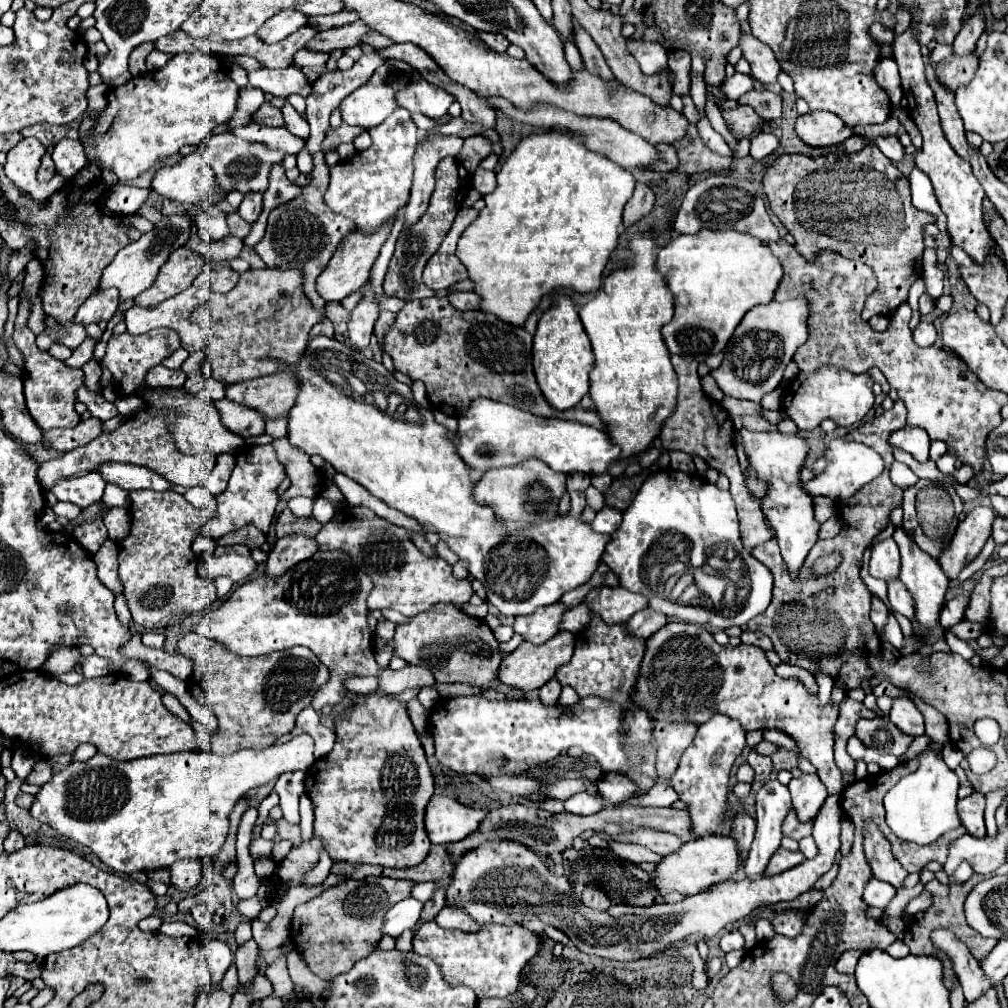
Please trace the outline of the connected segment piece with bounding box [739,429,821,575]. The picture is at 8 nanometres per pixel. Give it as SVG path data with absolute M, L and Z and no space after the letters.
M741 429L739 435L741 435L741 443L743 443L745 455L749 459L749 465L757 471L757 479L767 485L765 495L759 499L761 511L765 513L765 517L771 521L771 525L775 529L775 537L779 541L781 555L783 555L785 563L789 565L791 575L797 575L809 549L817 543L819 527L821 527L813 513L815 511L813 495L809 495L801 487L801 479L799 479L799 473L805 465L807 453L809 453L809 445L797 433L795 435L785 435L779 431L753 433L753 431Z

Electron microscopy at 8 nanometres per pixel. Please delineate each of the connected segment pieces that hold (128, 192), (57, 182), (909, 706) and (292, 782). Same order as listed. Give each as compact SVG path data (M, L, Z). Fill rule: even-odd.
M115 185L109 189L107 195L107 209L119 215L131 215L139 209L139 203L145 201L149 189L139 189L139 187L121 187Z
M27 137L7 153L7 163L5 163L7 177L15 185L19 185L19 189L25 189L39 201L49 199L53 193L63 189L64 183L67 185L67 180L59 174L56 174L49 182L39 183L37 181L35 173L45 153L47 149L43 143L39 143L33 137Z
M895 697L889 709L889 719L907 735L923 735L923 715L911 701L911 697Z
M291 771L283 773L275 783L275 791L281 797L279 807L283 809L283 819L295 825L299 823L299 797L305 793L303 779L305 779L303 771Z

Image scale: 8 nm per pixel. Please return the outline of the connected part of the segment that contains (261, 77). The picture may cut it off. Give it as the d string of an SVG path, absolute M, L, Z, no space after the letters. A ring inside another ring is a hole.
M287 67L287 69L259 69L259 71L249 71L249 83L253 87L259 87L263 93L287 99L289 95L297 93L301 97L311 95L313 83L301 73L297 67Z

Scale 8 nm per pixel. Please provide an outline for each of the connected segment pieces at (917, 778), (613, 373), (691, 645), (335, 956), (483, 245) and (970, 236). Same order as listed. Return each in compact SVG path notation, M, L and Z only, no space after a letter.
M927 749L923 753L917 755L919 759L919 769L907 777L903 777L895 787L891 787L891 791L885 795L885 809L887 809L887 825L891 827L891 831L900 839L907 842L916 843L916 835L919 835L919 843L921 839L925 839L925 843L933 843L937 841L945 831L955 829L961 825L959 815L957 815L957 775L945 765L945 761L935 753L935 749Z
M635 237L631 243L631 249L635 253L631 259L633 265L611 273L603 281L605 297L595 297L583 309L579 309L579 317L595 353L589 397L593 401L595 413L599 415L599 421L603 423L603 431L607 433L613 445L621 447L619 461L635 459L643 451L651 449L653 441L661 433L665 419L675 413L677 405L677 373L671 365L669 351L661 337L661 327L673 319L673 295L661 279L661 273L657 273L655 269L653 247L655 245L649 237Z
M669 621L659 629L655 635L647 639L645 655L639 667L639 677L635 683L635 691L631 699L647 709L649 717L655 721L687 721L693 725L703 725L711 719L715 713L723 713L731 719L741 721L741 725L751 731L751 729L779 729L787 735L791 735L799 749L801 755L807 757L815 767L819 779L827 785L829 795L837 795L843 791L843 773L833 761L833 725L835 717L839 715L837 705L827 703L825 707L819 705L817 695L811 695L803 683L795 677L783 679L775 675L771 663L765 657L765 651L753 645L719 645L709 631L705 631L699 625L693 623L681 623L681 621Z
M365 877L361 881L345 879L337 885L319 893L319 897L301 903L293 911L289 939L309 965L309 969L331 981L333 977L347 973L359 959L365 959L381 937L381 925L387 909L401 899L411 897L411 887L415 883L407 879L387 879L387 877Z
M561 131L525 137L499 169L495 191L483 197L485 207L457 243L457 257L467 267L473 291L481 297L479 311L493 313L509 325L523 327L541 297L555 289L563 287L577 293L597 291L605 263L617 247L623 207L633 195L633 187L631 173L599 157L599 153L591 153L585 145Z
M909 27L903 35L895 37L893 55L895 55L895 61L899 65L899 73L901 73L901 81L903 81L903 93L909 101L907 113L909 113L909 117L913 117L913 121L917 123L917 127L923 135L923 147L919 153L913 155L915 167L923 169L923 173L933 183L935 197L937 197L943 213L947 215L947 229L949 229L951 241L957 247L961 247L975 263L981 265L987 261L989 253L997 253L997 245L995 245L995 241L991 241L993 237L987 231L987 227L983 225L985 191L979 185L979 181L973 177L971 165L967 165L967 161L963 161L951 149L949 141L943 137L943 129L941 129L941 121L939 121L937 105L935 105L935 95L927 83L925 63L923 63L921 51L919 51L919 45L915 41L915 27Z

